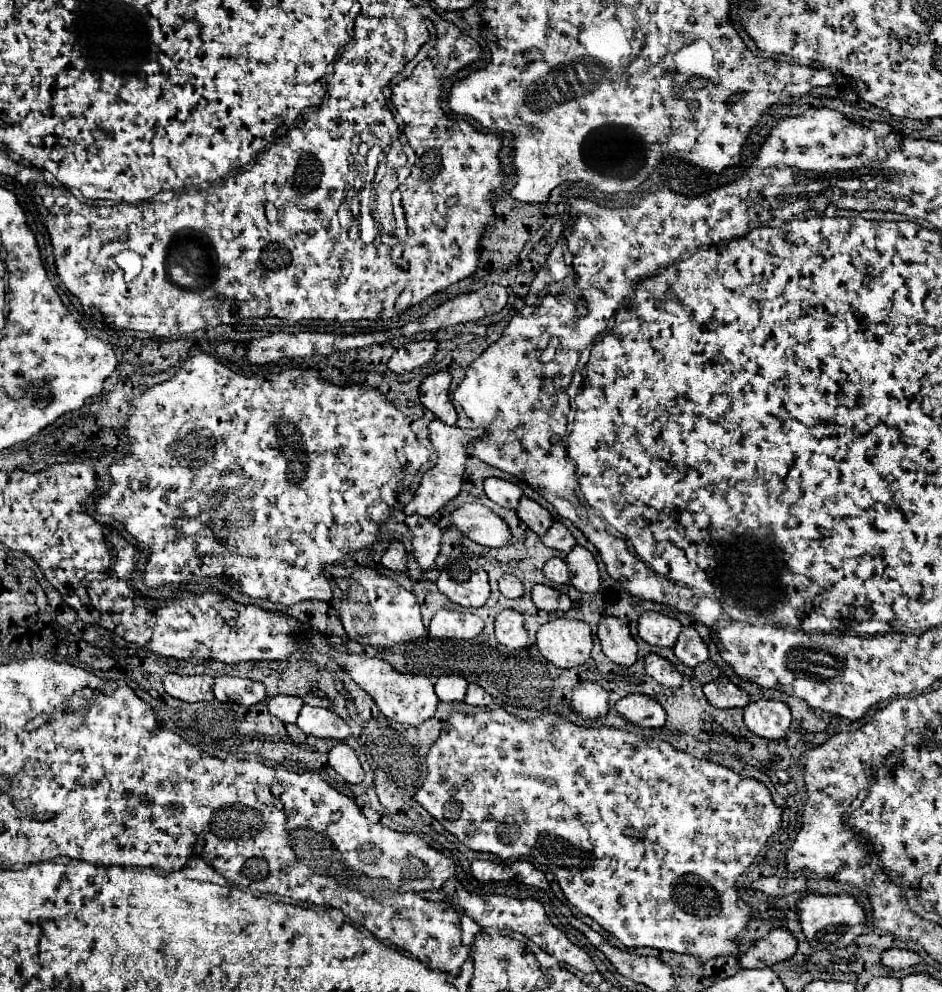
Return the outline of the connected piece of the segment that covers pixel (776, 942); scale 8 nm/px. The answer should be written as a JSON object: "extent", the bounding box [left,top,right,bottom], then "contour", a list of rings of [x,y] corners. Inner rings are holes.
{"extent":[740,928,798,968],"contour":[[[776,928],[740,956],[740,966],[742,968],[774,966],[776,962],[792,958],[796,950],[798,950],[798,942],[794,934],[788,932],[788,928]]]}

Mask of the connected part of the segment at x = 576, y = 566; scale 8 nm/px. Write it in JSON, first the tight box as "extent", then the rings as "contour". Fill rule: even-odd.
{"extent":[566,546,600,594],"contour":[[[574,546],[572,552],[568,552],[566,556],[568,568],[570,568],[570,582],[586,594],[594,594],[598,592],[600,586],[600,574],[598,574],[598,564],[594,560],[594,554],[590,550],[586,550],[584,546]]]}

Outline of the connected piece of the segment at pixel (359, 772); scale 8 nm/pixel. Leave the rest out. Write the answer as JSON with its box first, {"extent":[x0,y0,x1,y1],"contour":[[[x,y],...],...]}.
{"extent":[328,744,364,784],"contour":[[[336,744],[330,750],[328,764],[350,784],[360,784],[364,780],[364,770],[358,762],[356,752],[346,744]]]}

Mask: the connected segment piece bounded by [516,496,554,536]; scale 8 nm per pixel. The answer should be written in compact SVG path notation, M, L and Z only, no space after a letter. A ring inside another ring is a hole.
M522 496L520 504L518 504L518 510L516 510L518 518L532 530L536 532L538 536L544 536L546 530L552 526L552 516L546 508L542 508L538 502L534 502L532 498L526 498Z

